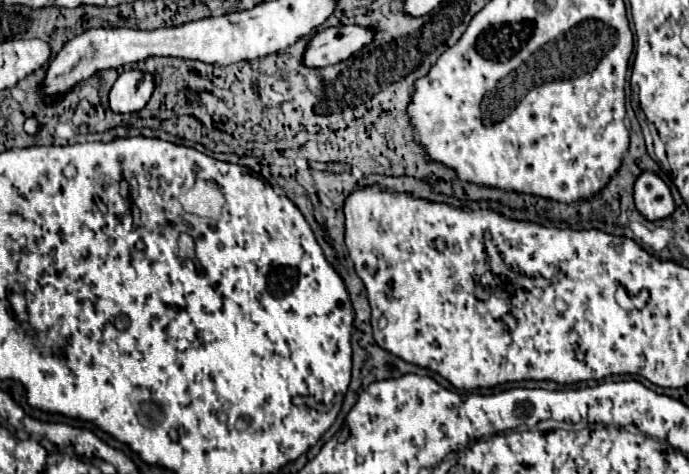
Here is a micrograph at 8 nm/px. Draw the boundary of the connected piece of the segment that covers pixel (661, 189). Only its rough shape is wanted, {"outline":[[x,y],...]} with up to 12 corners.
{"outline":[[655,172],[635,180],[635,206],[647,220],[667,218],[673,198]]}

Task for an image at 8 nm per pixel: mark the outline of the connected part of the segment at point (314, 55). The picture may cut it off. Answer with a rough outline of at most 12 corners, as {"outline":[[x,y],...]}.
{"outline":[[339,26],[317,32],[305,64],[343,62],[371,44],[373,28]]}

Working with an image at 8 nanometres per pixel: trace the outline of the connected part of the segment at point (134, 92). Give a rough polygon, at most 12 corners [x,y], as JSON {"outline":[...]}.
{"outline":[[125,70],[109,92],[113,112],[141,110],[153,74]]}

